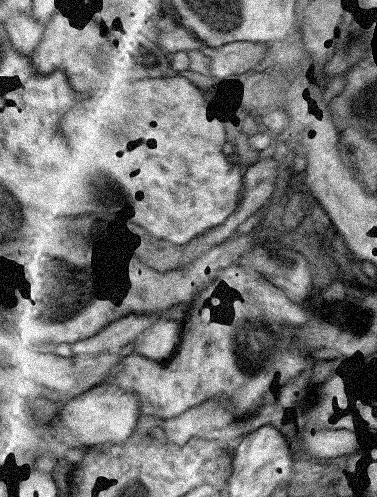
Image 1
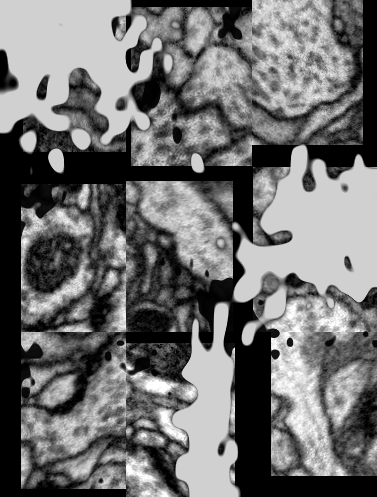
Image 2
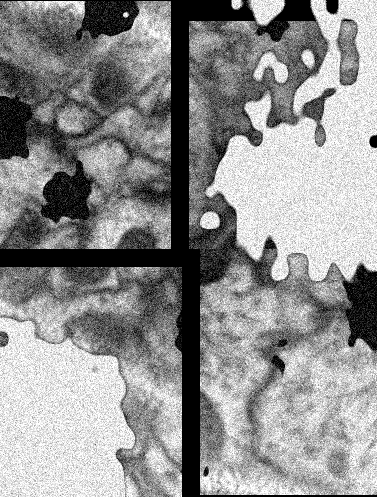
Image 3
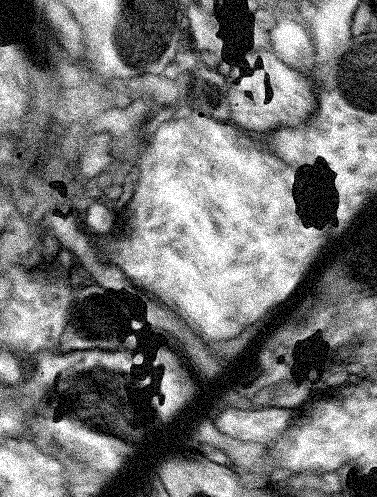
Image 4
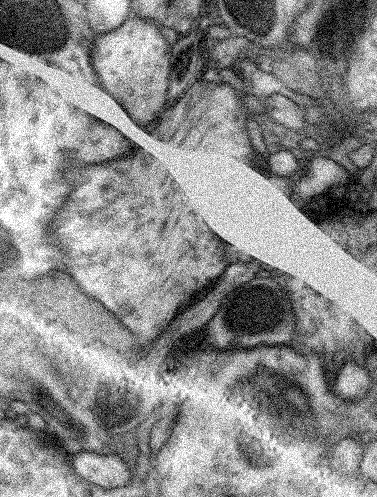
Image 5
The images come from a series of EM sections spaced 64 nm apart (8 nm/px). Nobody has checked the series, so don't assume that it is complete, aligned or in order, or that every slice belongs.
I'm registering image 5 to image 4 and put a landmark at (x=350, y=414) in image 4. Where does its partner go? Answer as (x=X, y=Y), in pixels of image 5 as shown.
(x=24, y=462)

